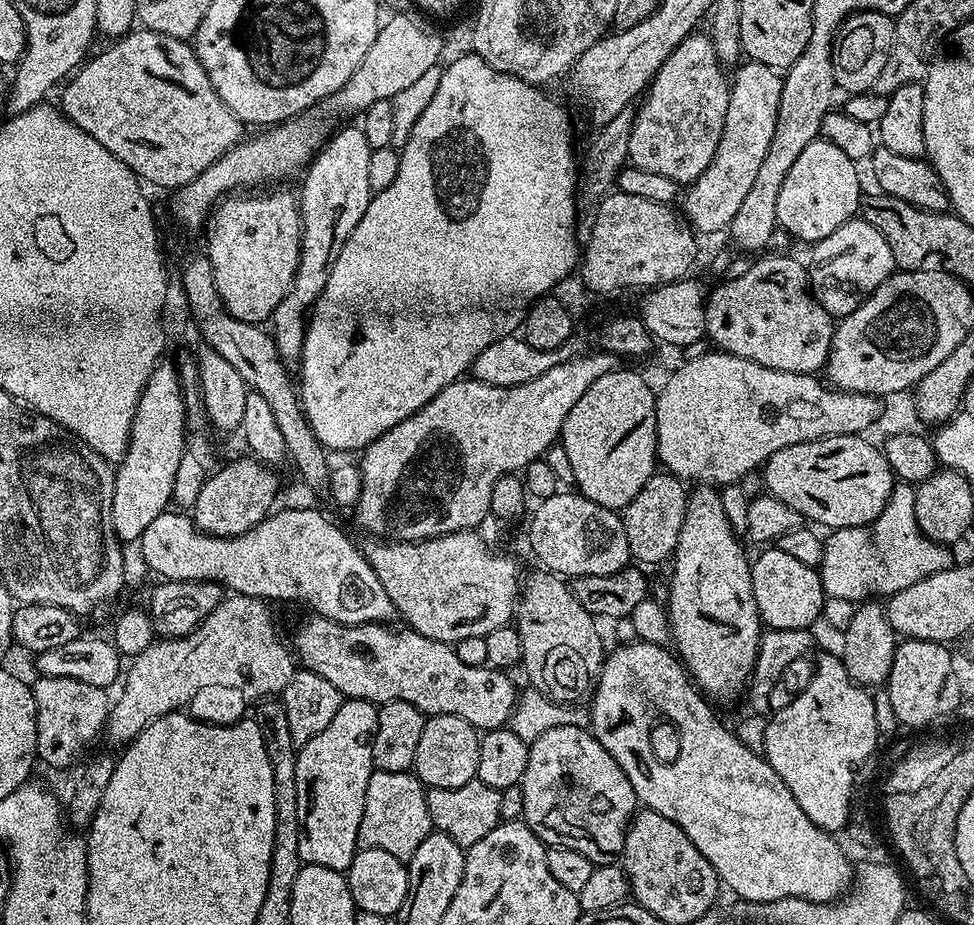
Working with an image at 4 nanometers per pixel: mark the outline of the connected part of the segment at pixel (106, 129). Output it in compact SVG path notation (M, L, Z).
M133 30L109 44L112 45L105 52L93 55L63 85L64 93L58 104L63 115L86 130L90 138L98 138L98 142L102 142L114 158L126 162L145 185L157 184L169 190L186 186L240 143L246 132L245 125L224 105L222 98L218 98L206 68L200 64L197 49L191 43L166 34Z

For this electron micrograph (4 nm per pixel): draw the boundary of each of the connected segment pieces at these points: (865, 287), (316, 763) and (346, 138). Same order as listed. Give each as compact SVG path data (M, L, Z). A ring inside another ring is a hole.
M863 218L847 220L834 234L826 234L826 238L815 241L811 248L812 268L810 264L807 269L810 291L833 318L849 316L896 268L886 238Z
M345 699L344 705L334 714L334 719L322 734L314 734L310 742L299 745L294 766L294 778L298 790L298 854L304 864L326 866L335 872L347 873L350 862L356 857L360 839L358 830L362 822L362 810L366 806L366 786L374 771L372 743L378 730L378 708L368 700Z
M363 127L333 131L325 145L312 157L303 173L304 185L298 191L300 206L300 261L294 282L278 302L270 317L274 329L277 354L281 358L299 357L304 346L306 313L326 286L328 271L340 253L340 246L350 238L354 226L362 222L366 206L374 195L372 188L372 156L374 149L366 142ZM308 172L308 173L307 173ZM305 311L305 312L304 312ZM276 327L276 328L275 328Z

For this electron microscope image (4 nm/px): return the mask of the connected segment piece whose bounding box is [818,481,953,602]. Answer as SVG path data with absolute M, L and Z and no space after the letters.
M899 481L893 485L882 514L870 527L838 528L827 533L818 565L825 597L864 602L897 593L932 573L951 567L951 549L929 539L917 526L915 501L915 487Z

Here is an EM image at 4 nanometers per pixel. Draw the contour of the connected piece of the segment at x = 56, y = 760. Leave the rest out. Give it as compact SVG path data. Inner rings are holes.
M40 676L37 684L31 685L32 697L36 703L36 754L54 768L68 768L84 752L84 747L105 731L108 723L110 696L105 689L90 686L90 682L80 682L78 678L58 678Z

